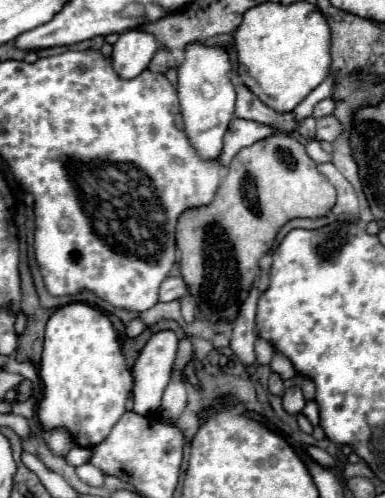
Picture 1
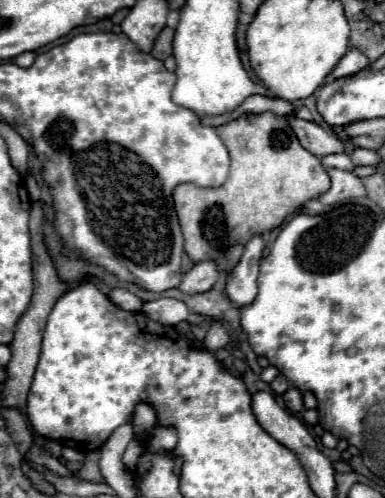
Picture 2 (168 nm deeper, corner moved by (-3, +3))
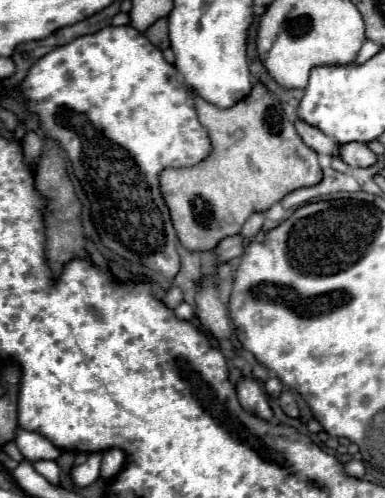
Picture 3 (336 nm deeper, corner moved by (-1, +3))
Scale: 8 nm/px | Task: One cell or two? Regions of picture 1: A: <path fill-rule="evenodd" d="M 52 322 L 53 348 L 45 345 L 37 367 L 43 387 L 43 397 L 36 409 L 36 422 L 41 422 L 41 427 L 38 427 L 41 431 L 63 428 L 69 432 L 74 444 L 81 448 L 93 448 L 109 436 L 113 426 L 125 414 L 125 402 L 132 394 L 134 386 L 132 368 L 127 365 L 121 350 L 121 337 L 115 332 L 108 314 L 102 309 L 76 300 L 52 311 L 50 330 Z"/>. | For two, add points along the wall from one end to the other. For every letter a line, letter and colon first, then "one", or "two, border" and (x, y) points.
A: one

